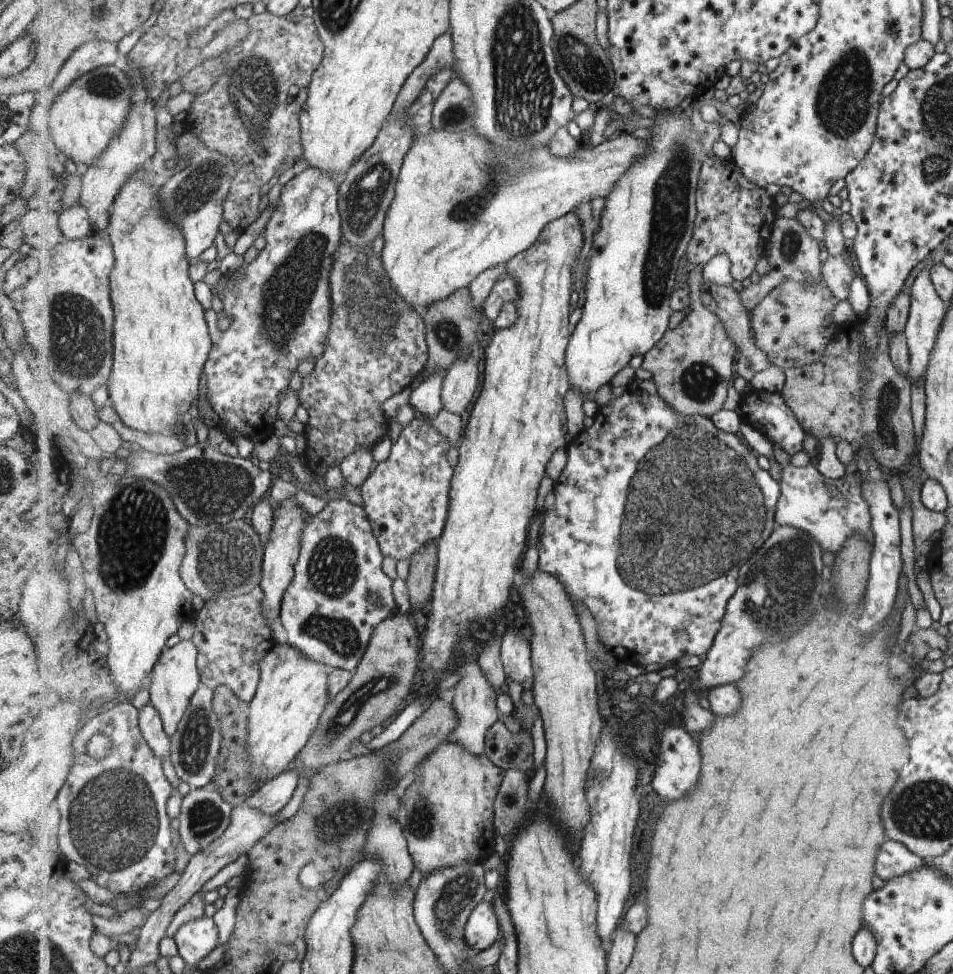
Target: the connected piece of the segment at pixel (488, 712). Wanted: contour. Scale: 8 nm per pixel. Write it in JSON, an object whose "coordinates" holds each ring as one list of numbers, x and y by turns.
{"coordinates":[[467,658,465,664,458,668,457,672,461,675,461,680,455,684,449,696,451,697,453,708,457,712,459,724,457,724,454,732,449,735,448,741,461,744,469,752,483,756,483,754,486,754,487,731,500,720,498,708,499,692,487,680,487,676,485,676,478,659]]}

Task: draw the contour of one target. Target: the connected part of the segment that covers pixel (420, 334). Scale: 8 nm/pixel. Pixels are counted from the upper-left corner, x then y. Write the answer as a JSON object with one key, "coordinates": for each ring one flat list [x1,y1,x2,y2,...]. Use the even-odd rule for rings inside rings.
{"coordinates":[[343,240,335,252,329,278,333,318,325,344,327,348,323,356,317,359,313,372,302,379,299,391,300,404,307,408,310,416,309,422,305,424,305,465,314,476,323,480,331,467,340,467,344,460,358,450,372,452,388,436,390,420,383,417,383,404,411,385,415,376,426,369,430,357,427,348,427,314,405,302,386,274,382,256,375,256,371,245,361,248]]}

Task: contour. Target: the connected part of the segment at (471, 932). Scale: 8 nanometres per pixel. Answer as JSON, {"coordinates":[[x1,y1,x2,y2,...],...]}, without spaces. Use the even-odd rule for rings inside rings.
{"coordinates":[[489,897,471,913,470,920,463,928,463,934,465,934,465,944,478,953,487,950,501,938,499,918,493,910,493,903]]}

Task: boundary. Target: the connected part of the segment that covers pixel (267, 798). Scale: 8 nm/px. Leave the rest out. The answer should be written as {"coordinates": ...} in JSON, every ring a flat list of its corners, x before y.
{"coordinates":[[296,770,284,771,277,778,268,781,267,786,262,786,258,793,251,796,248,805,261,810,263,814,277,815,291,802,300,781,301,777]]}

